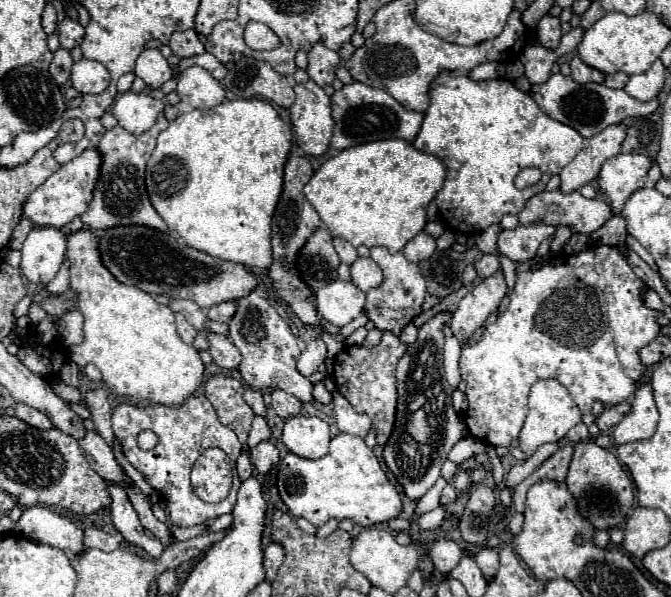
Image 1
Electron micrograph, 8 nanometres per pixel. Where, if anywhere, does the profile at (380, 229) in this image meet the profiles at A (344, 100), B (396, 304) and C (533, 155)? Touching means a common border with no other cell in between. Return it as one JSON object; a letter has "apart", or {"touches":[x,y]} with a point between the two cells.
{"A":{"touches":[375,140]},"B":{"touches":[386,248]},"C":{"touches":[439,159]}}

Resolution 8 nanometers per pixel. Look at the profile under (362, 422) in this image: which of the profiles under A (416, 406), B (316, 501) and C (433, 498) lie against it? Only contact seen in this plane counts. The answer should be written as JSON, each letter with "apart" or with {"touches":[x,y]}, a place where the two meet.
{"A":"apart","B":{"touches":[350,434]},"C":"apart"}

